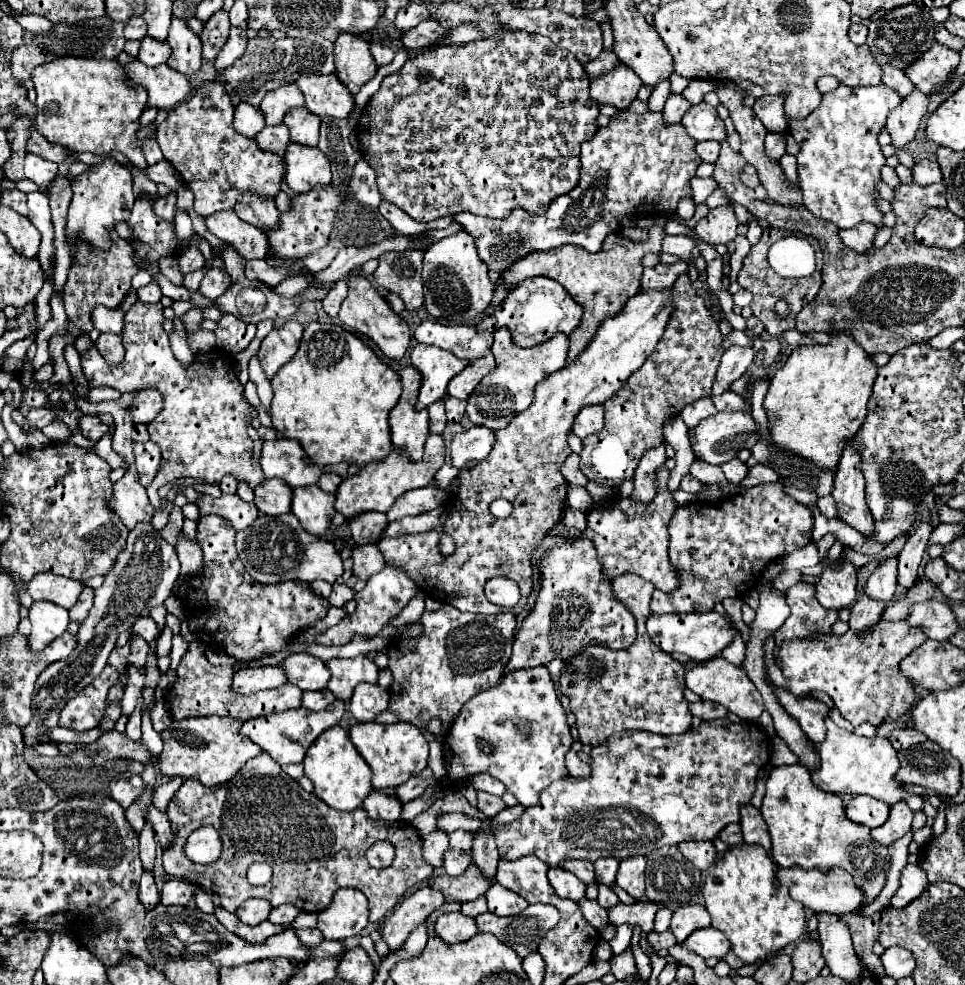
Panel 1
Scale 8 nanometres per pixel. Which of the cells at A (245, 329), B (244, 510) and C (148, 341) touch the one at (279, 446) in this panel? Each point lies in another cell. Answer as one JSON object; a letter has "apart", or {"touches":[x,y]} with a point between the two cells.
{"A":"apart","B":"apart","C":{"touches":[261,470]}}

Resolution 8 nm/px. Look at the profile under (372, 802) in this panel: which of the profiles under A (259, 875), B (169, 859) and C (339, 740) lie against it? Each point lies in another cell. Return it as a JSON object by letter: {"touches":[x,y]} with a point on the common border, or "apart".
{"A":"apart","B":{"touches":[375,819]},"C":{"touches":[365,797]}}

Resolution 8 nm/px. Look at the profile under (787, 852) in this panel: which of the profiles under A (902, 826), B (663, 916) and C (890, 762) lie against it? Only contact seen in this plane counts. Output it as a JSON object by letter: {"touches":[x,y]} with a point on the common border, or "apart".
{"A":{"touches":[876,840]},"B":"apart","C":{"touches":[821,789]}}

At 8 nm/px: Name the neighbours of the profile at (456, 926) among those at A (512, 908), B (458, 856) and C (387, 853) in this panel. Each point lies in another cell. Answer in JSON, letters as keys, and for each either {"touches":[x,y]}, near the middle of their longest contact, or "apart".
{"A":"apart","B":"apart","C":"apart"}

